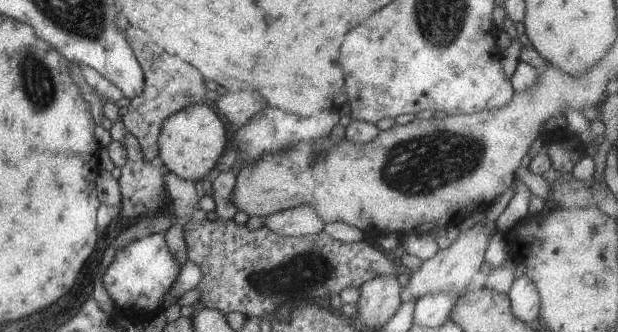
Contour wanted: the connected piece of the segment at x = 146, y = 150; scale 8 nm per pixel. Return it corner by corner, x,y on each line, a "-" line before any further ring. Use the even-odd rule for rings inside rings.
129,26
124,33
134,56
142,67
145,81
143,91
131,100
127,106
126,114
121,119
128,132
140,142
144,158
151,162
159,155
158,137
163,122
179,110
190,105
202,104
206,100
206,96
204,96
206,94
204,76
200,74
200,70
192,68
184,60
180,60
176,56
170,56
162,48
158,48
158,45
147,32

